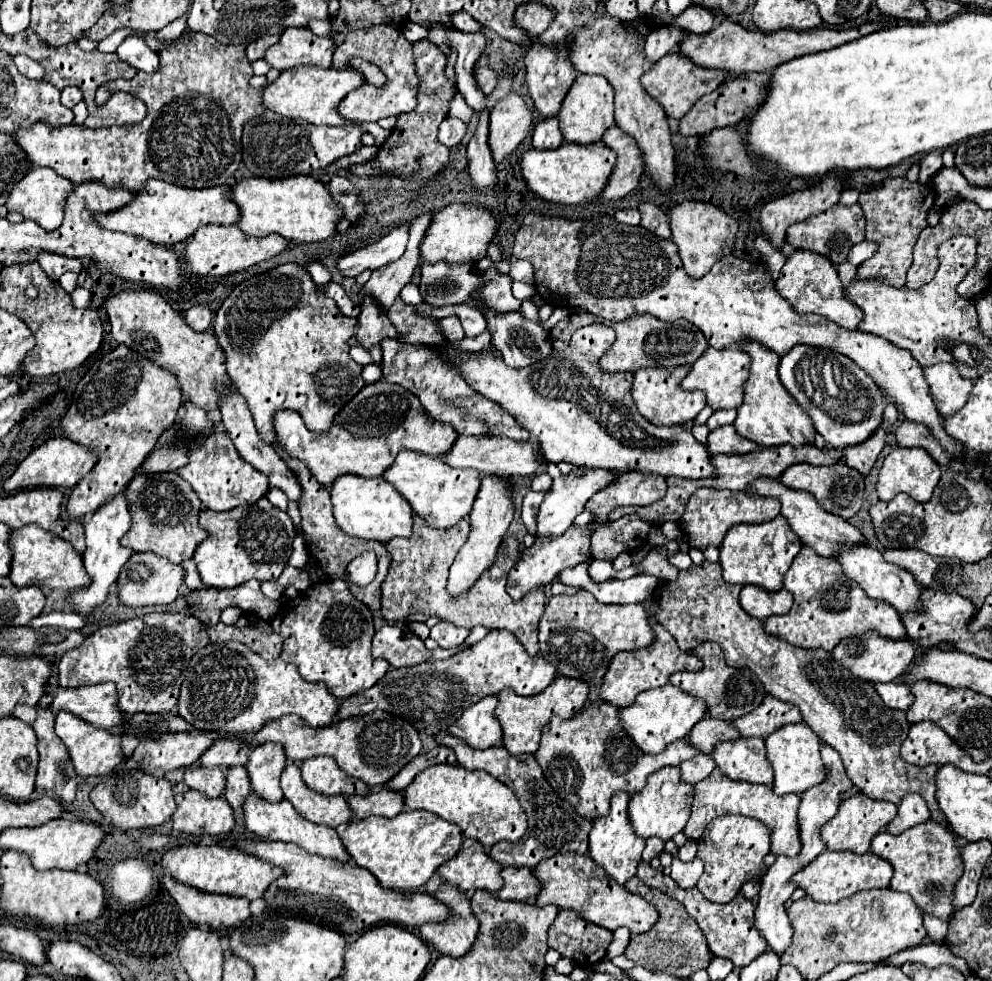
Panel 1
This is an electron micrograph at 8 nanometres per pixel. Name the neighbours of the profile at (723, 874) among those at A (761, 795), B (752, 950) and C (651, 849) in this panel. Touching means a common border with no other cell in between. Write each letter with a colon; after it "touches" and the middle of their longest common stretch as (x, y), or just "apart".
A: touches (744, 816)
B: touches (711, 900)
C: apart

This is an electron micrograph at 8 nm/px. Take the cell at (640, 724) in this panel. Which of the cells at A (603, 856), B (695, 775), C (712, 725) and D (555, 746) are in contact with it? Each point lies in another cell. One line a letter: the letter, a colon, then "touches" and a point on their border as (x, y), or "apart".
A: apart
B: apart
C: touches (695, 724)
D: touches (636, 744)

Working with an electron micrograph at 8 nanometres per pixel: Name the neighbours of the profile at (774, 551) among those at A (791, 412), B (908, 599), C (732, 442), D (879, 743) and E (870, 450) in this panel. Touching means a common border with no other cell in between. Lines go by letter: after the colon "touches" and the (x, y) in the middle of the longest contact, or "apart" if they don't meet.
A: apart
B: apart
C: apart
D: touches (724, 579)
E: apart

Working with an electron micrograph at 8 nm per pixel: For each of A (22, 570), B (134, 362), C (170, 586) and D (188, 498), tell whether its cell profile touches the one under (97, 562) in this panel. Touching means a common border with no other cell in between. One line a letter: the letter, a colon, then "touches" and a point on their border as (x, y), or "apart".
A: touches (87, 575)
B: touches (108, 500)
C: touches (121, 568)
D: touches (130, 525)

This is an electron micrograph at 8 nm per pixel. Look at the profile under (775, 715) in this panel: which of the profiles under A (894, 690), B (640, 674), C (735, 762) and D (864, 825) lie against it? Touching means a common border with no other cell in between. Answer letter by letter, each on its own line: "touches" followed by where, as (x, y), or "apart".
A: apart
B: apart
C: touches (752, 737)
D: apart

